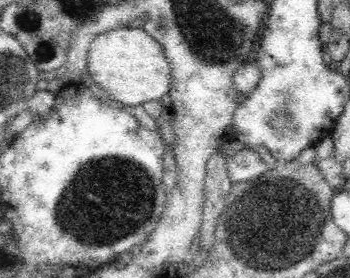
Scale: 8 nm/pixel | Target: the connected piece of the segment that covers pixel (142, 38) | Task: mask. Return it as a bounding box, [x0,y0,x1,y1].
[87,27,171,107]

